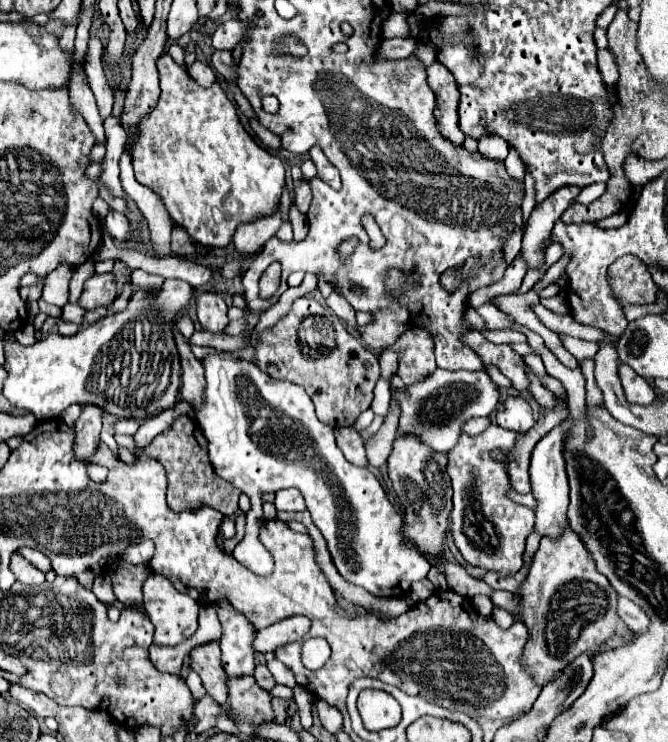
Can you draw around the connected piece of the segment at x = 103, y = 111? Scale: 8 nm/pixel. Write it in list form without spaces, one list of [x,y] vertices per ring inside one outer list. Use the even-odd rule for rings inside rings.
[[[90,37],[88,59],[86,59],[86,75],[88,75],[90,89],[94,91],[94,97],[98,101],[100,115],[102,115],[102,119],[106,119],[112,115],[114,97],[112,97],[112,89],[110,89],[110,83],[108,83],[108,77],[106,77],[106,71],[102,65],[102,53],[104,53],[104,47],[102,47],[100,39]]]

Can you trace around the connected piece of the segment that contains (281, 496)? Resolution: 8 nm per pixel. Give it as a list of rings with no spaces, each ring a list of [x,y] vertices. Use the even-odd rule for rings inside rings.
[[[295,488],[281,489],[276,492],[274,505],[281,511],[304,511],[306,505],[301,493]]]

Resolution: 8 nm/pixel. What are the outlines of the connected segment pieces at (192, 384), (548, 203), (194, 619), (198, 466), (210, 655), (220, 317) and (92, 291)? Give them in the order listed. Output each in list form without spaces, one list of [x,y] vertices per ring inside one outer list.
[[[176,335],[176,347],[180,353],[182,361],[182,399],[188,401],[192,407],[202,407],[204,405],[204,389],[206,389],[206,377],[202,363],[192,355],[188,341],[180,335]]]
[[[576,185],[562,187],[534,207],[534,211],[528,217],[528,225],[524,227],[522,251],[520,251],[528,269],[538,269],[544,265],[546,243],[550,241],[552,229],[560,219],[560,215],[576,201],[580,191],[582,187]]]
[[[150,573],[150,577],[144,583],[144,611],[154,623],[154,643],[160,647],[174,647],[194,635],[198,629],[198,611],[200,605],[186,593],[180,593],[174,589],[172,581],[160,573]]]
[[[186,417],[178,419],[172,425],[172,429],[156,436],[143,452],[152,459],[158,459],[164,465],[168,480],[166,499],[174,511],[194,511],[208,505],[218,509],[226,517],[232,517],[238,513],[240,491],[234,489],[228,481],[222,481],[214,473],[208,461],[206,439],[202,437],[202,431],[198,429],[198,425],[192,423],[192,419],[186,419]]]
[[[210,641],[206,645],[198,645],[190,653],[190,667],[202,677],[208,695],[212,695],[218,703],[228,701],[228,685],[226,671],[220,661],[220,641]]]
[[[202,293],[196,295],[196,311],[198,321],[204,331],[224,335],[224,329],[228,327],[228,305],[220,295],[214,293]]]
[[[112,273],[94,275],[86,281],[84,293],[82,293],[78,305],[84,307],[86,311],[94,311],[98,307],[112,307],[116,295],[118,295],[118,289],[116,289]]]

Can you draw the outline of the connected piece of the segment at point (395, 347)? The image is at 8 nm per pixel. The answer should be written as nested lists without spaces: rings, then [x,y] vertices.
[[[406,329],[392,345],[386,347],[386,351],[400,353],[400,367],[398,375],[404,383],[418,381],[420,377],[426,377],[424,373],[430,373],[430,369],[436,369],[434,365],[434,343],[430,341],[430,333],[426,329]]]

